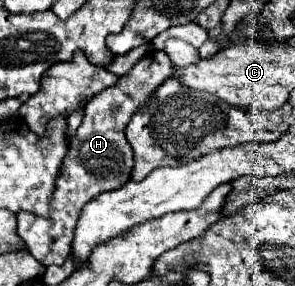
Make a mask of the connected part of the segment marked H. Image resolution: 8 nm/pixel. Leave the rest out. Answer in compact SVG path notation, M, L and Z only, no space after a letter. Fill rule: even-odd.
M163 50L149 52L125 76L121 76L115 86L99 92L93 100L87 102L83 122L77 128L75 138L71 138L69 142L69 152L63 158L63 166L55 182L55 192L51 198L51 218L45 220L29 212L17 214L17 234L27 244L27 250L43 266L59 266L69 258L73 230L83 204L105 190L123 186L129 180L133 168L133 150L125 142L125 128L139 106L143 106L143 102L151 98L157 86L165 78L169 78L173 70L175 68L171 66L171 60L167 58L167 54L163 54Z

